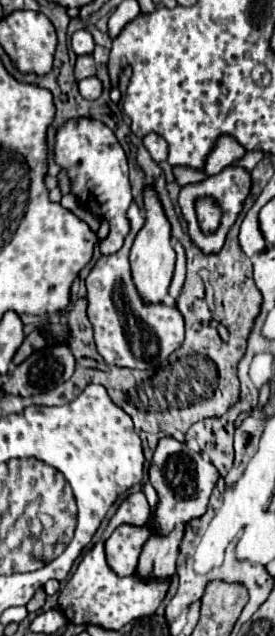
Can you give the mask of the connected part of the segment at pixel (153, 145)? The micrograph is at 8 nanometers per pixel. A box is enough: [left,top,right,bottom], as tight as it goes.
[142,133,166,163]

